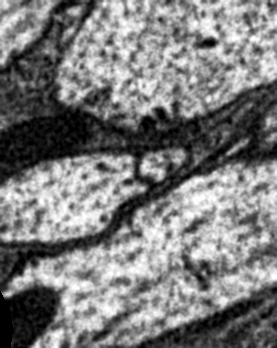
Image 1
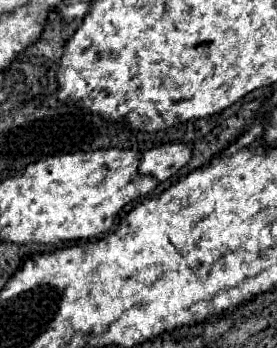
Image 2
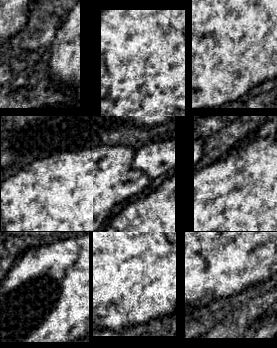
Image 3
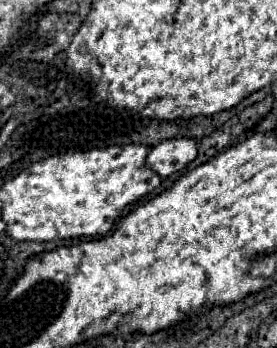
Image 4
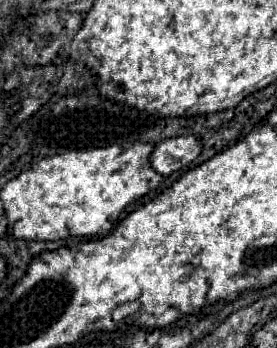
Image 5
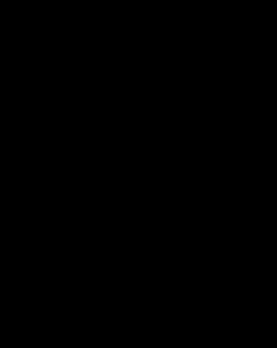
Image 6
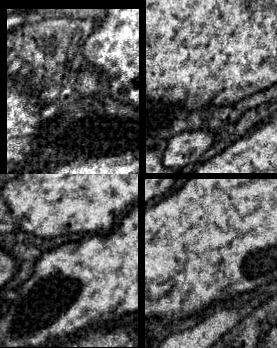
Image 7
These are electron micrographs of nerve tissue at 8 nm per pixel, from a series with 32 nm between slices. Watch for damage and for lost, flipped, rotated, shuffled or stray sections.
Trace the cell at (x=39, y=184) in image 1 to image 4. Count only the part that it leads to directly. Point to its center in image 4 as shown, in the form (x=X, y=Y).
(x=79, y=194)

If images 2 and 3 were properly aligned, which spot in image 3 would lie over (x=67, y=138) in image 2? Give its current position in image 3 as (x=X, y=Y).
(x=68, y=136)

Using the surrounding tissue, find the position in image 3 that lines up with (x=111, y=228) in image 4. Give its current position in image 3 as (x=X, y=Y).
(x=101, y=227)

